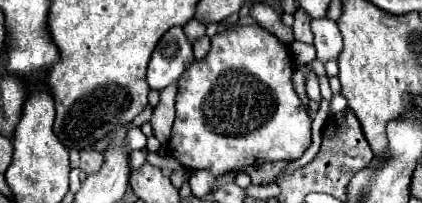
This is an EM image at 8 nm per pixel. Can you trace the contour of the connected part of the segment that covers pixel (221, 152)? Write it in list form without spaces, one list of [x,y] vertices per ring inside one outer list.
[[[251,24],[211,38],[211,50],[205,60],[193,62],[179,78],[177,116],[169,138],[169,154],[189,170],[209,170],[219,176],[229,168],[253,166],[259,160],[297,160],[311,144],[311,116],[293,88],[293,56],[269,30]]]

